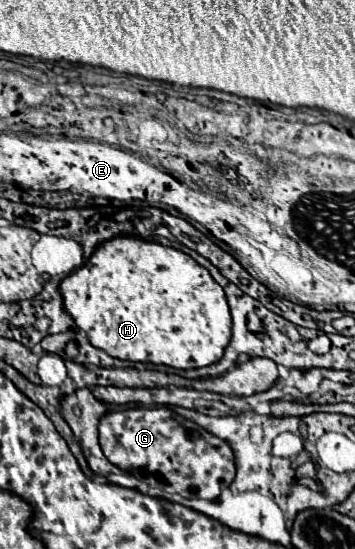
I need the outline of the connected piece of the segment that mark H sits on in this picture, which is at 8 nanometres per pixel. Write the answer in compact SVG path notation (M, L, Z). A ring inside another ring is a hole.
M117 236L111 240L101 242L95 252L89 256L89 260L75 272L71 272L69 276L65 276L59 282L59 292L63 296L63 306L65 310L71 314L71 318L75 320L77 328L81 328L89 342L95 348L105 350L109 356L119 358L119 360L131 360L131 362L151 362L151 364L165 364L165 366L173 366L173 368L201 368L201 366L209 366L213 362L217 362L223 356L223 350L227 346L227 342L231 340L231 314L229 314L229 304L225 298L223 288L213 280L213 276L209 274L209 270L205 270L203 266L199 266L189 254L163 246L159 242L149 242L143 240L141 236Z

